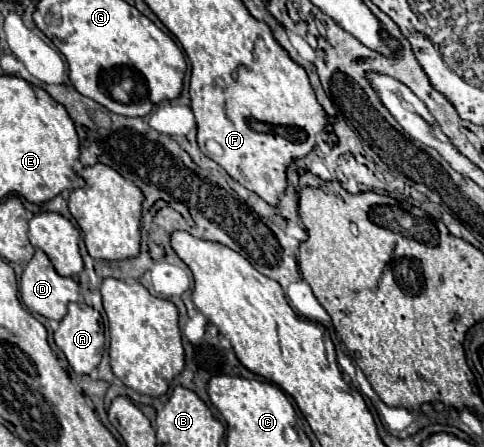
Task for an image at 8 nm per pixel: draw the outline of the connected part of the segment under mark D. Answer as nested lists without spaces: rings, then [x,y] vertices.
[[[36,249],[32,261],[24,267],[24,273],[22,273],[22,279],[20,279],[20,295],[22,295],[24,305],[32,313],[40,313],[50,321],[60,321],[66,315],[66,305],[70,301],[80,299],[80,285],[72,277],[58,275],[56,269],[52,267],[48,255],[42,249]]]

